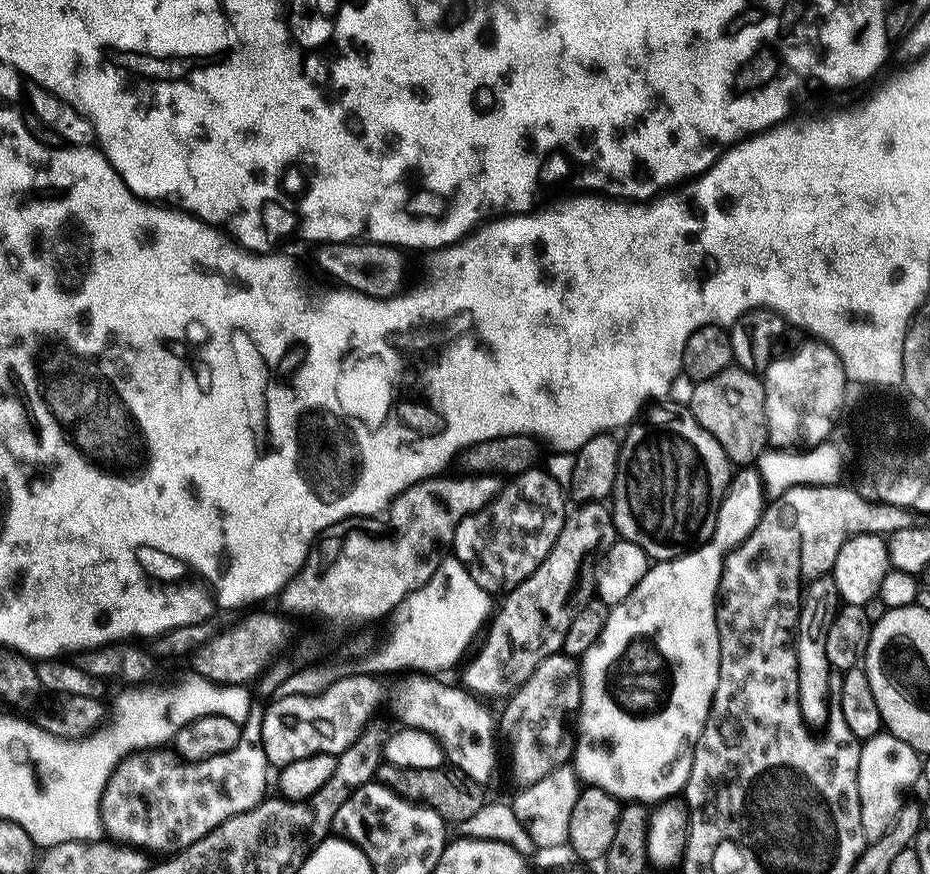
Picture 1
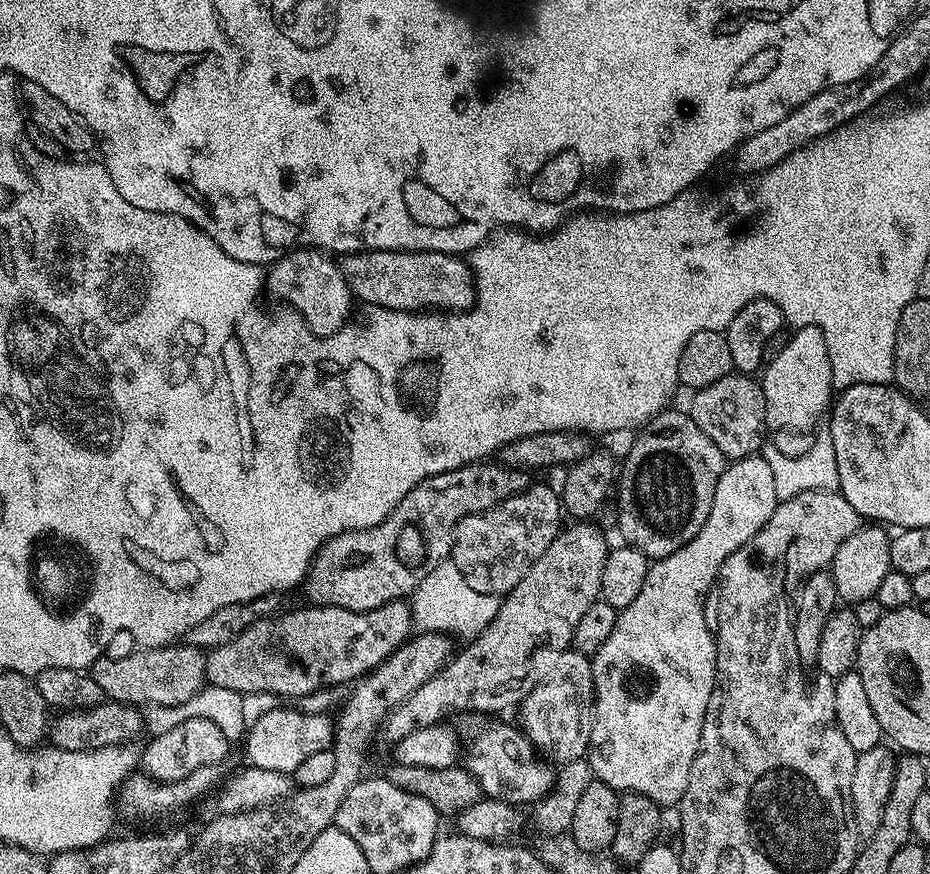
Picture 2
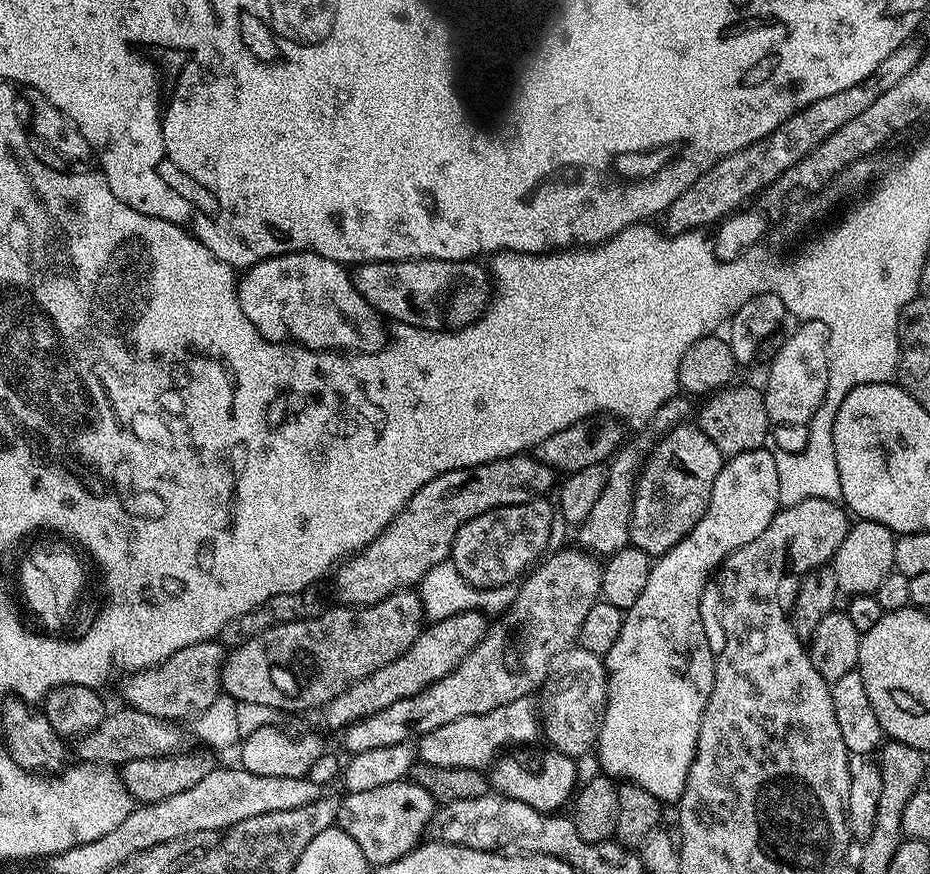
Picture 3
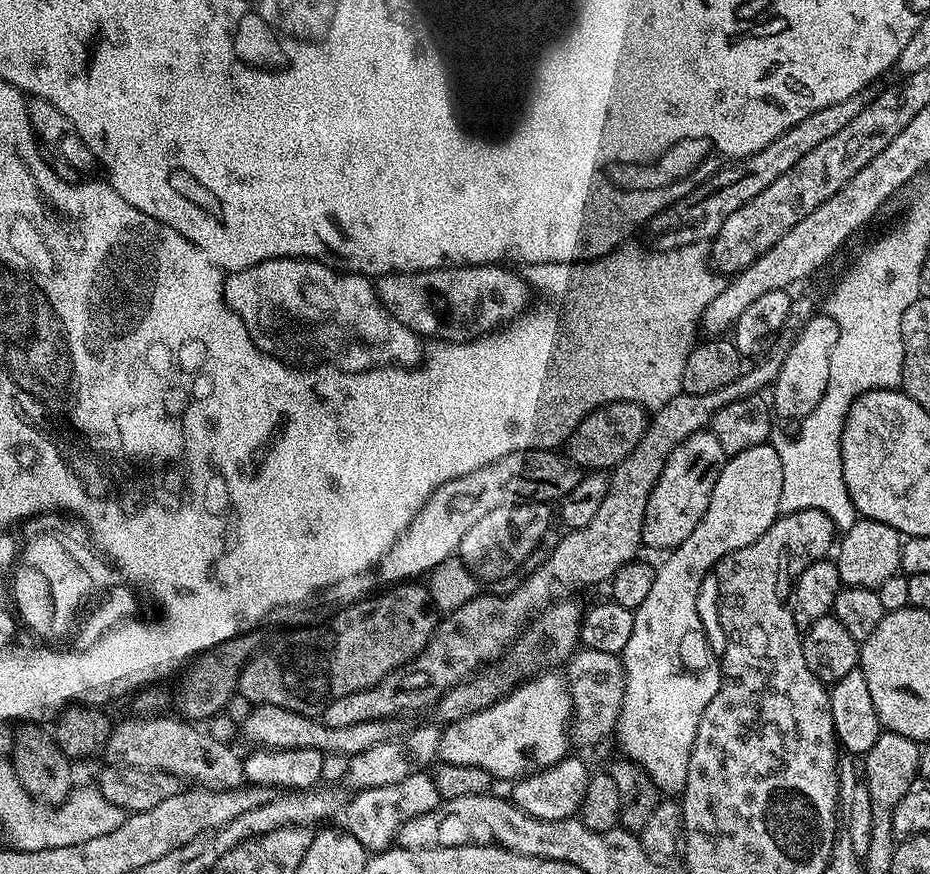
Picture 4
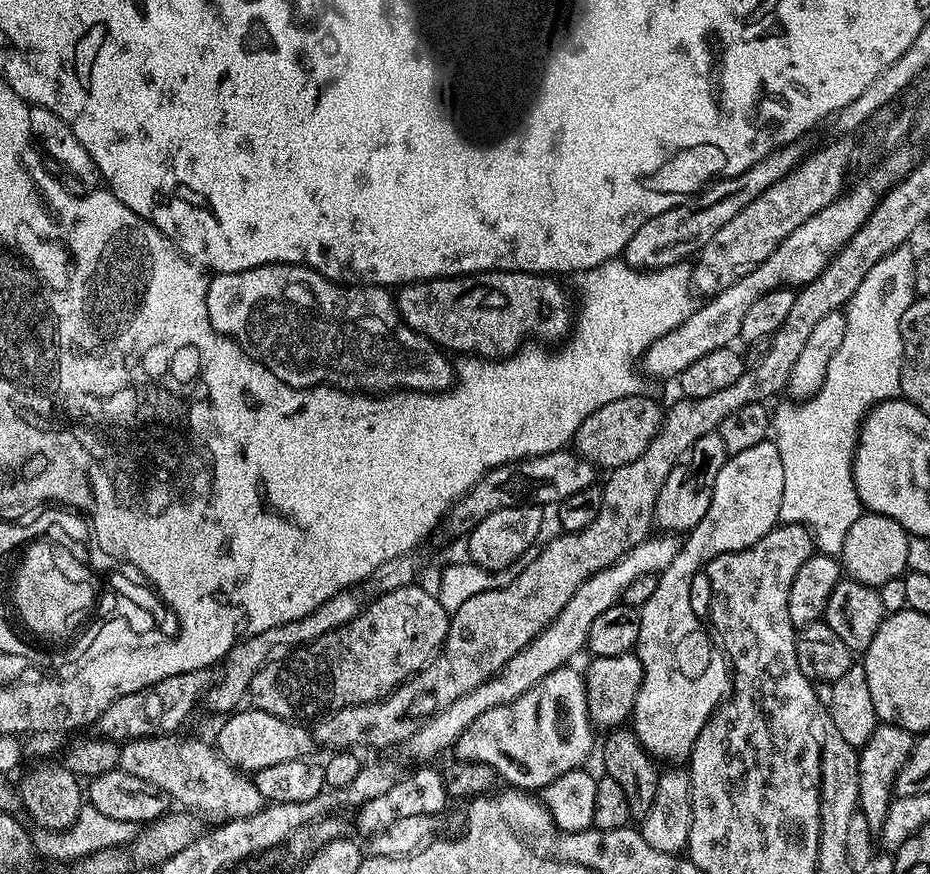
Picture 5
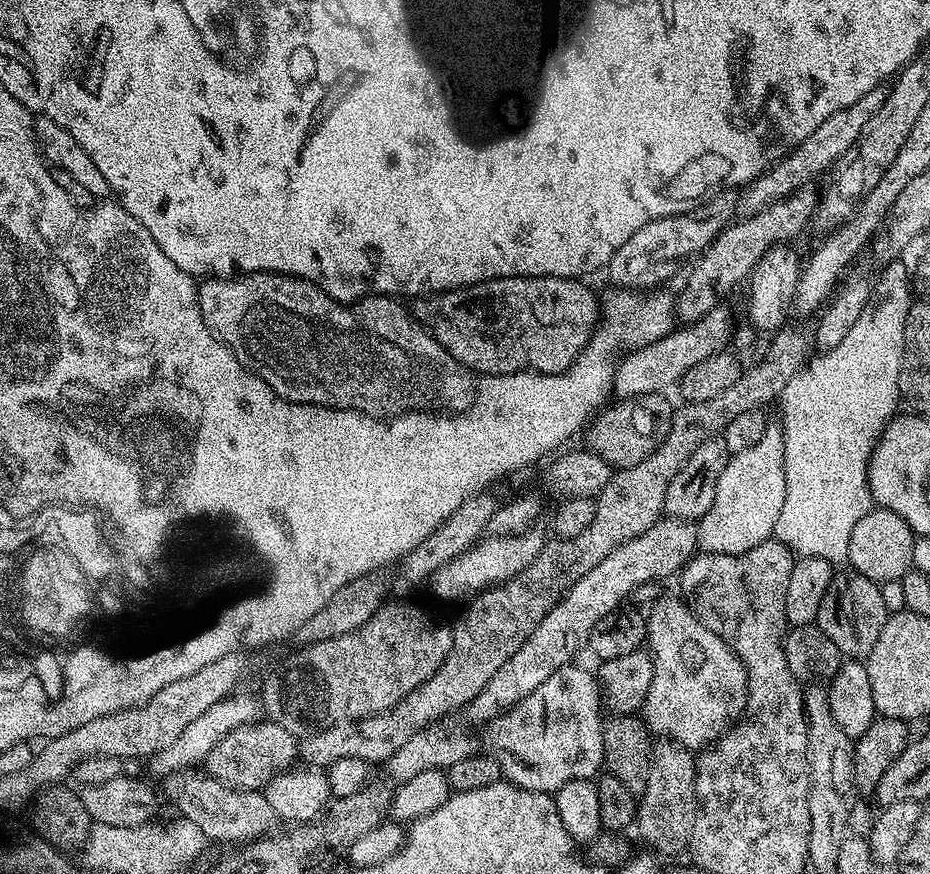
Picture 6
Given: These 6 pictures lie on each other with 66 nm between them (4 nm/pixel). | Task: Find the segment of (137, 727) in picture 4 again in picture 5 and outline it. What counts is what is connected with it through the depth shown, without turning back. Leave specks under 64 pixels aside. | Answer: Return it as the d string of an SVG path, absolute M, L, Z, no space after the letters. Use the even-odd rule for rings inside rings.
M173 734L127 741L120 748L119 771L150 782L169 801L176 803L177 800L181 809L199 814L204 820L225 822L257 816L265 807L266 801L258 790L255 779L229 766L211 743L183 740L182 737L183 735Z

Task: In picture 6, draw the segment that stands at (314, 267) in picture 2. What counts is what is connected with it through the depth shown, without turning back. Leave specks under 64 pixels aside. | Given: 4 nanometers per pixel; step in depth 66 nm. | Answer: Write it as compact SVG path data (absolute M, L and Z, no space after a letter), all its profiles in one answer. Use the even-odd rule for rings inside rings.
M254 272L240 274L235 278L212 278L201 283L198 288L200 297L200 313L208 329L213 332L222 343L227 344L245 366L266 381L276 391L278 396L289 400L291 404L317 404L320 408L348 408L352 412L362 412L366 416L391 418L402 416L405 412L436 412L447 410L452 414L459 414L473 403L472 379L473 373L464 364L459 364L447 350L434 339L427 328L421 326L410 315L409 309L404 308L399 299L391 296L365 296L355 307L340 304L334 298L327 296L324 291L311 284L309 280L302 280L298 276L285 276L278 272Z

